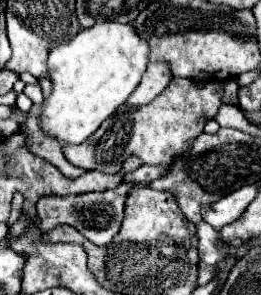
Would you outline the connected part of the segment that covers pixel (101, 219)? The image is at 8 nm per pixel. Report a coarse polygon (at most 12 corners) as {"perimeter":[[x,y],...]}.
{"perimeter":[[132,184],[36,204],[38,232],[70,224],[104,246],[120,230]]}

